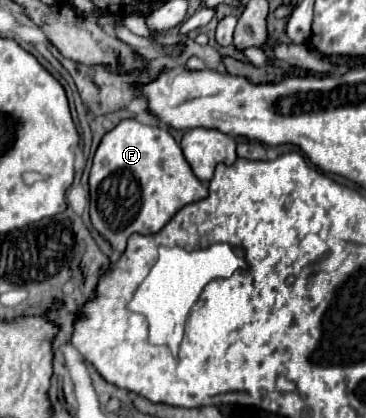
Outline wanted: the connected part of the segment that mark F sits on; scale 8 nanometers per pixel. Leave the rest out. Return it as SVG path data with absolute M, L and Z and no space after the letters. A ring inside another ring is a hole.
M137 119L121 121L101 139L93 159L89 187L91 223L119 253L125 251L127 239L133 233L157 233L181 207L209 195L207 185L193 175L171 133L161 127L143 125Z

